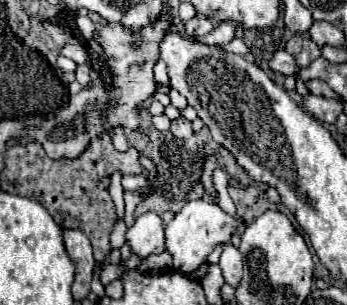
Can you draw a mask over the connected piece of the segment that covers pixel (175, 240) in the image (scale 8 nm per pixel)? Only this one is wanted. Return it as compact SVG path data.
M191 200L183 206L183 210L179 214L175 214L175 218L167 224L165 228L165 244L167 244L167 252L171 252L173 256L173 266L175 270L183 272L183 274L191 274L201 262L205 262L205 258L209 256L209 252L219 246L219 244L227 244L231 240L231 236L237 230L239 220L231 214L227 214L217 202L213 200Z

